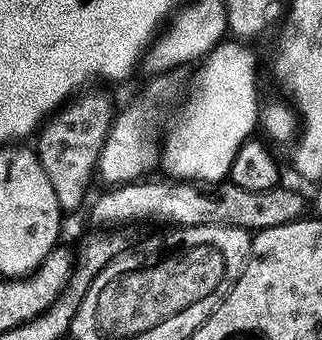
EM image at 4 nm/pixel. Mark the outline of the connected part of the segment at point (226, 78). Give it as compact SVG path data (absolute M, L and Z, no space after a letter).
M221 41L199 64L200 72L192 88L189 91L187 88L186 98L179 104L180 112L176 120L174 115L170 130L163 136L160 163L167 178L191 179L197 183L221 182L226 175L224 127L228 127L228 147L232 153L253 138L257 130L262 98L256 88L256 59L248 48L251 46L240 41L228 42Z

